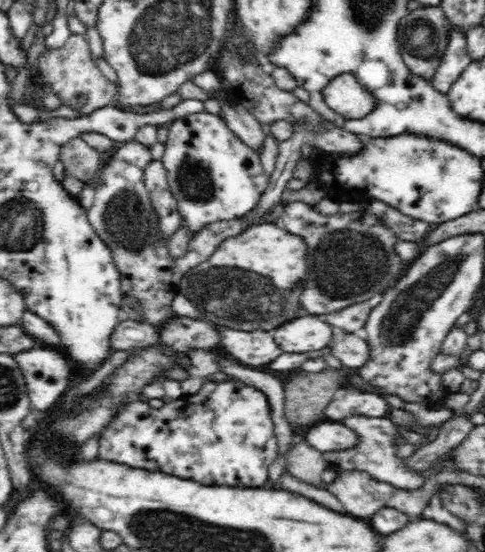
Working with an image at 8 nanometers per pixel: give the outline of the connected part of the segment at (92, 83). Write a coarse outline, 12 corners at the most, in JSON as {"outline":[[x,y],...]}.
{"outline":[[87,35],[45,50],[28,79],[39,107],[49,85],[82,116],[118,94],[94,65]]}

